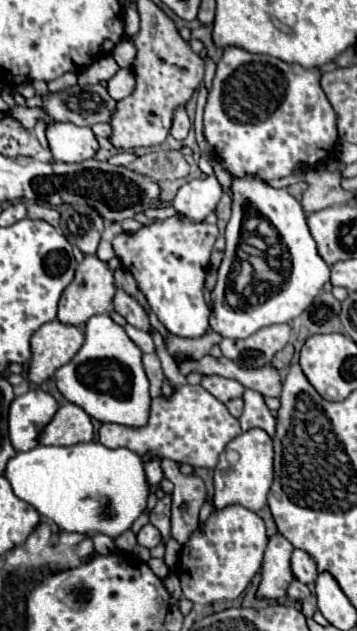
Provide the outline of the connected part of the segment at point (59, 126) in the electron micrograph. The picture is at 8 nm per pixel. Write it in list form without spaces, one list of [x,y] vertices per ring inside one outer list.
[[[54,122],[46,128],[52,156],[60,162],[84,162],[98,152],[98,140],[90,128]]]

